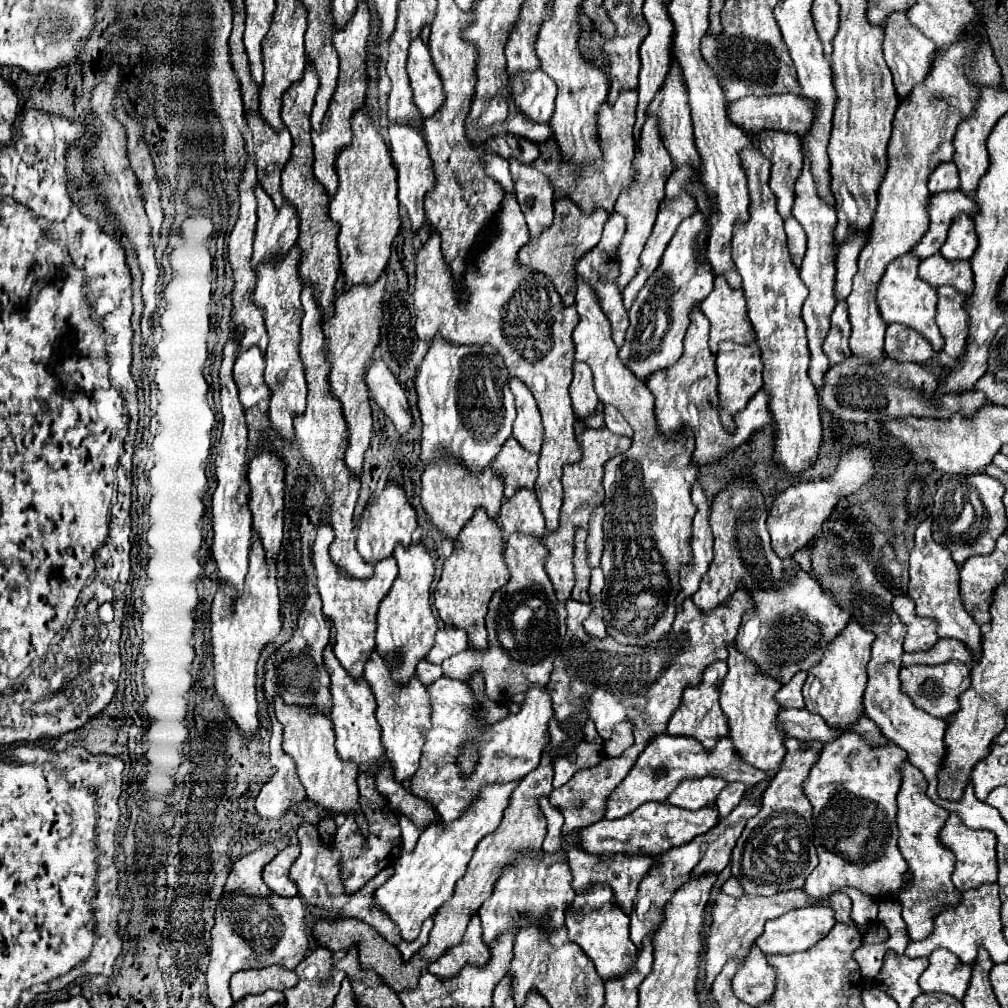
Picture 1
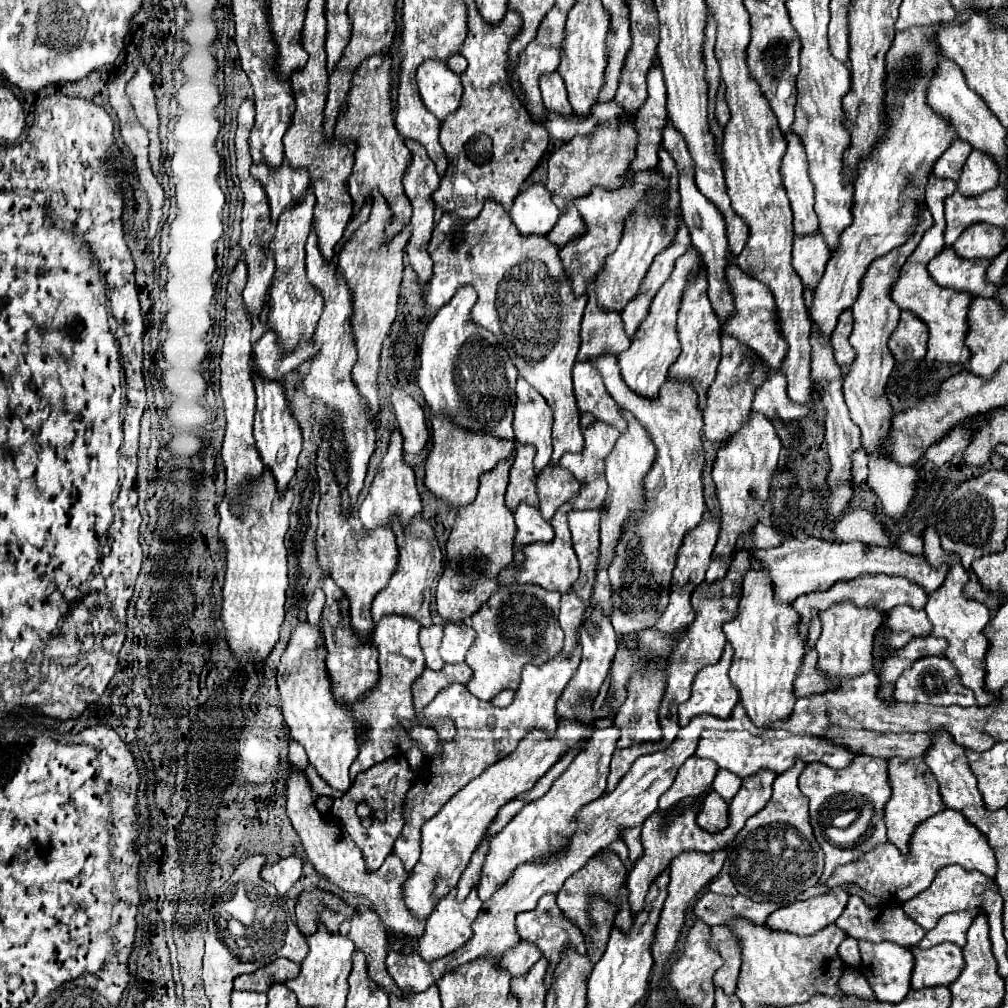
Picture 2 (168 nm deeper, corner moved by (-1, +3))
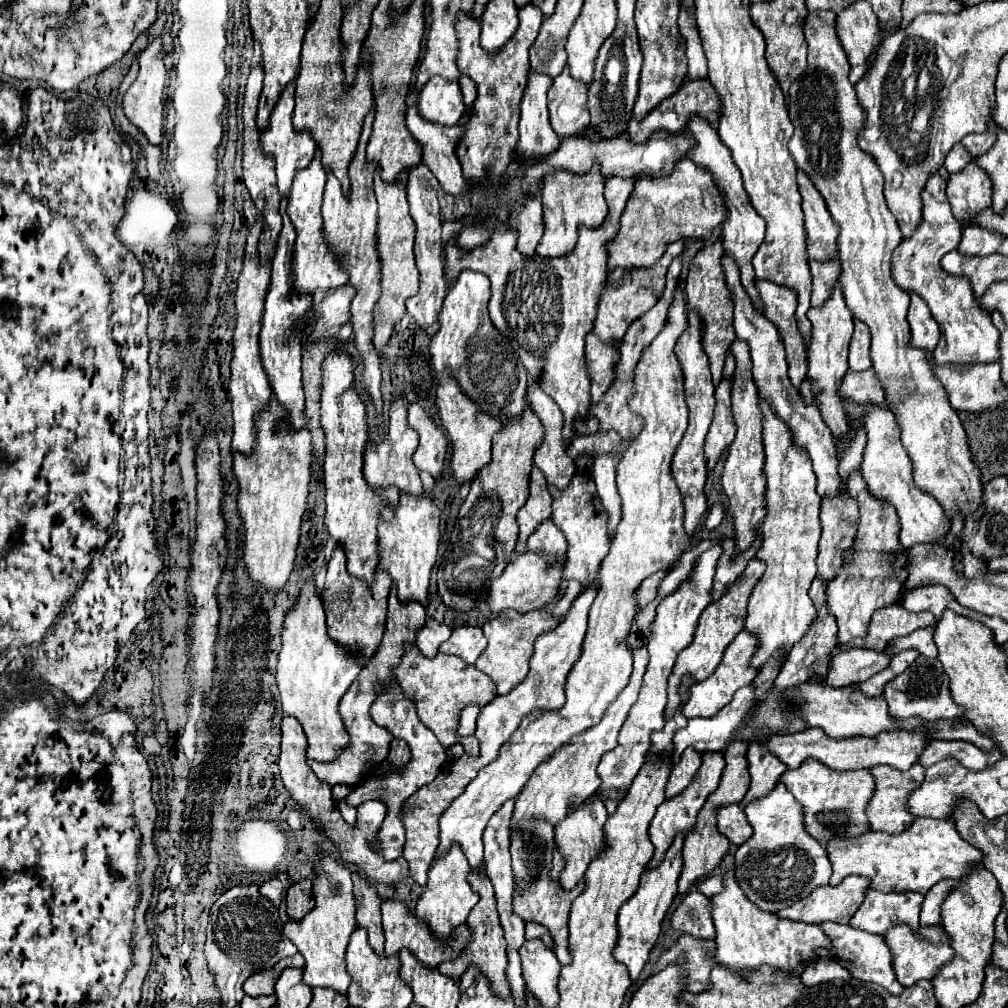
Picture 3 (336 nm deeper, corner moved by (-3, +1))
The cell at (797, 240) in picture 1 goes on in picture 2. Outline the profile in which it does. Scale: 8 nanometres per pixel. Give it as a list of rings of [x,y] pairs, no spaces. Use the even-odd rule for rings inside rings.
[[[820,232],[794,238],[792,266],[800,276],[804,288],[812,290],[820,282],[828,260],[830,260],[830,248],[826,246]]]

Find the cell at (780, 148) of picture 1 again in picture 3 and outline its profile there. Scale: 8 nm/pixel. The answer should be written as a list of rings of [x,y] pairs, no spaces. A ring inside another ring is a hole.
[[[798,170],[798,190],[802,196],[804,228],[806,228],[806,252],[810,260],[828,260],[836,256],[838,226],[830,218],[822,194],[814,188],[810,178]]]

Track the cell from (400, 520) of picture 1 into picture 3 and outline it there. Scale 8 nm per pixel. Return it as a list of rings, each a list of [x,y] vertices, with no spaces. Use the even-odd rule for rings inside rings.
[[[396,398],[390,406],[390,424],[388,424],[386,436],[378,443],[367,441],[365,444],[363,473],[368,486],[372,490],[386,490],[390,486],[396,486],[404,494],[422,496],[424,490],[422,490],[422,482],[418,476],[418,468],[412,462],[416,442],[418,442],[418,436],[408,426],[408,420],[406,420],[406,406],[400,398]]]

